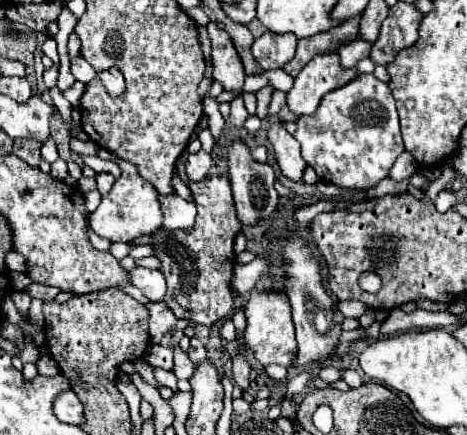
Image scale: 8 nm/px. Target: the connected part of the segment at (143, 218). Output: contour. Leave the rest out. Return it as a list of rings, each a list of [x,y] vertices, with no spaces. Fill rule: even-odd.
[[[98,147],[97,156],[118,164],[122,168],[122,176],[114,182],[112,190],[102,196],[100,206],[88,216],[90,228],[98,236],[104,236],[110,242],[130,242],[142,234],[150,234],[156,228],[160,228],[162,226],[162,210],[160,210],[156,188],[138,176],[138,168],[134,164],[120,160],[114,153]]]

